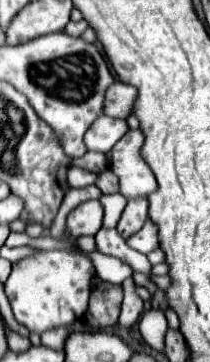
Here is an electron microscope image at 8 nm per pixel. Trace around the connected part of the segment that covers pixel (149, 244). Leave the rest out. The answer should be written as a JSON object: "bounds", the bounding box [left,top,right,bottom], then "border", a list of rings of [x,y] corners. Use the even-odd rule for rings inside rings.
{"bounds":[127,219,159,255],"border":[[[147,219],[145,225],[141,227],[141,231],[137,231],[133,237],[129,237],[127,243],[129,243],[129,247],[133,247],[135,251],[145,253],[145,255],[151,253],[151,251],[155,251],[155,249],[159,247],[157,225],[155,225],[151,219]]]}

